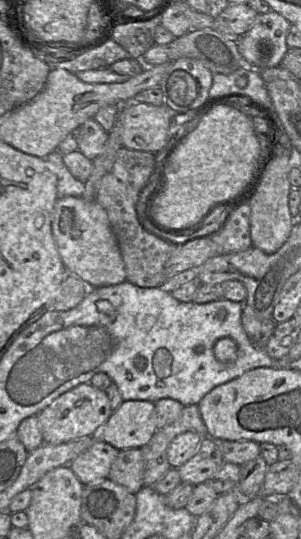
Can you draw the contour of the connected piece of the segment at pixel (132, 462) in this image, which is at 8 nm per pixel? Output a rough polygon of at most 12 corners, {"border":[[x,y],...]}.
{"border":[[141,448],[120,450],[108,479],[136,494],[144,487]]}

